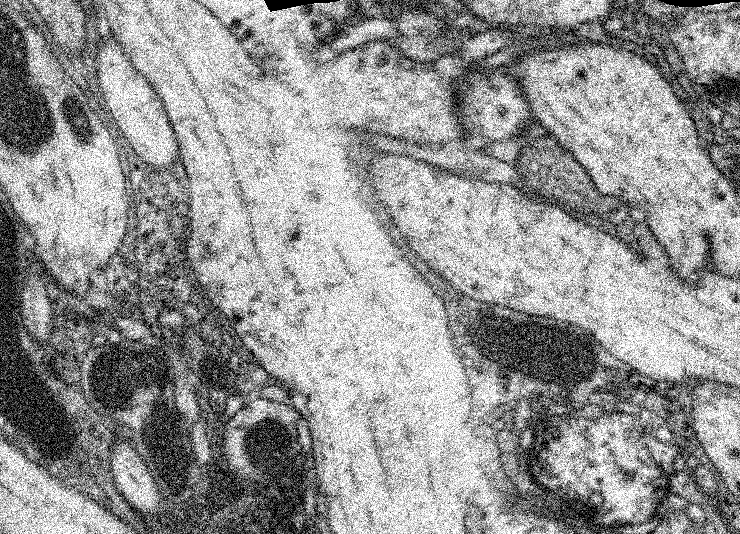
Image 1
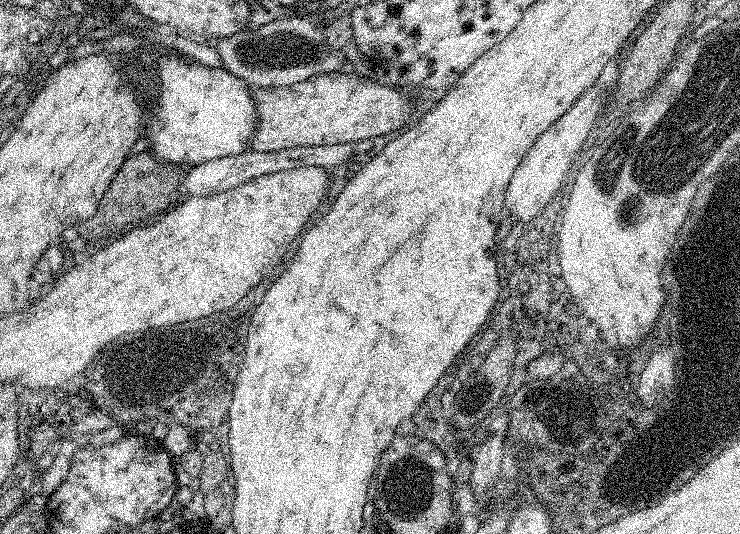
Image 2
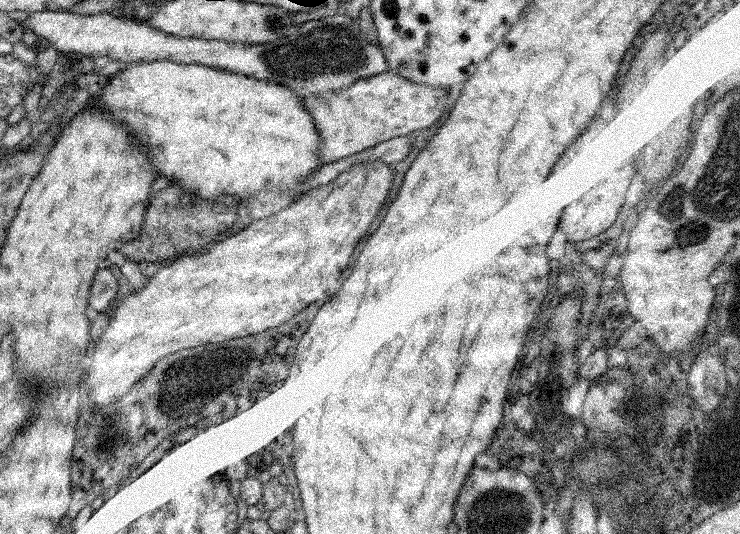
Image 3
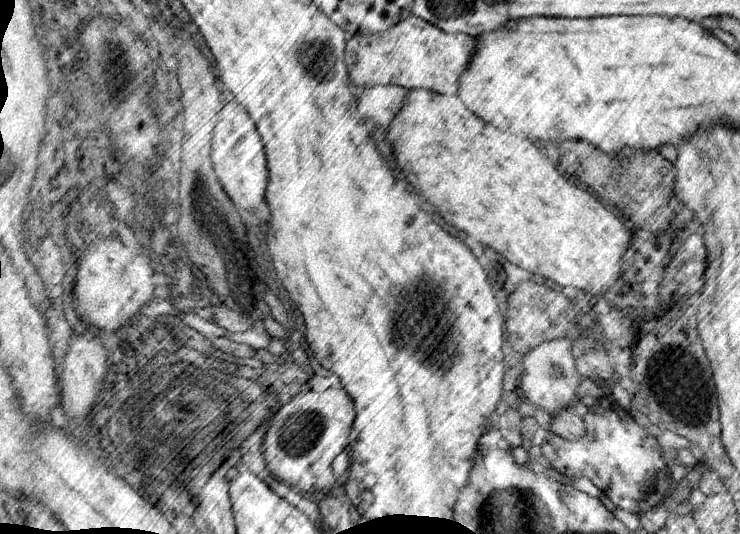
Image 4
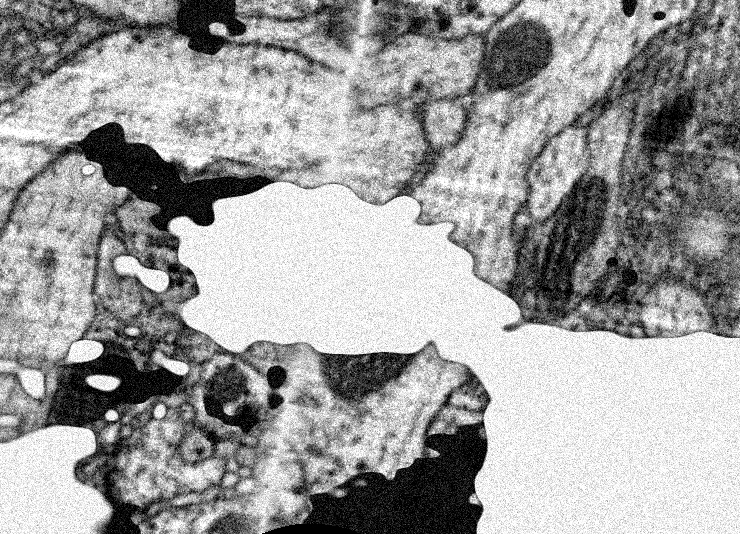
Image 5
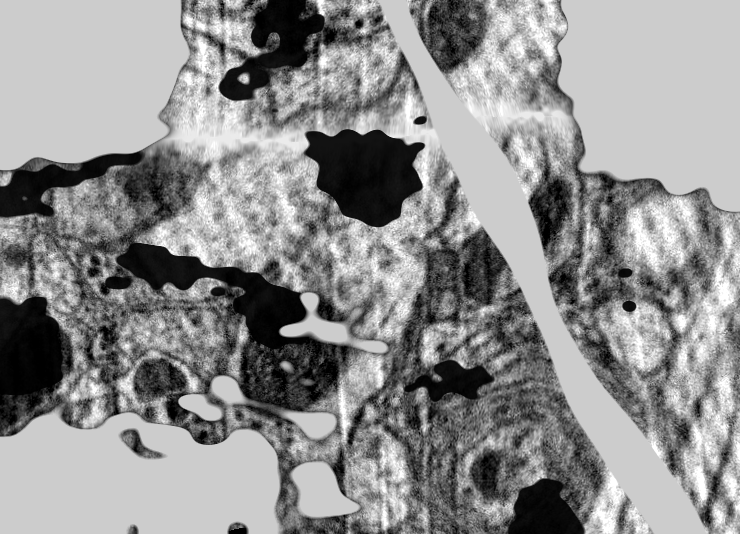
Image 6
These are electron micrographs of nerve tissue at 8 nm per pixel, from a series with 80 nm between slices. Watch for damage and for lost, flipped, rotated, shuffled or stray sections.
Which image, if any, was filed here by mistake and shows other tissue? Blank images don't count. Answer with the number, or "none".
none

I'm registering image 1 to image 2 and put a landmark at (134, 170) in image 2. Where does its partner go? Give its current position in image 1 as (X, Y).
(563, 158)

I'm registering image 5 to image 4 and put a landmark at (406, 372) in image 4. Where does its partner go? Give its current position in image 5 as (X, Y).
(384, 388)

